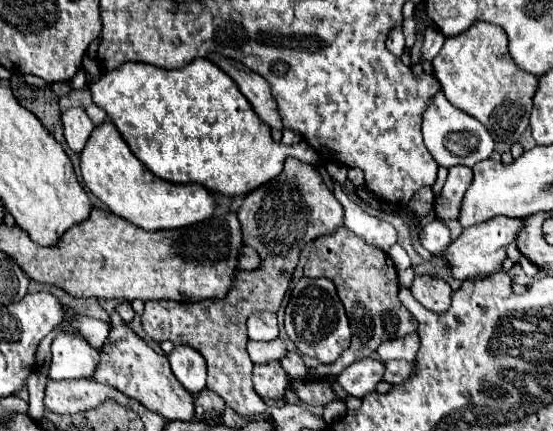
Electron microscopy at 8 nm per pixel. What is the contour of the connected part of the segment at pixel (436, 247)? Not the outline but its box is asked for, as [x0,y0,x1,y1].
[419,219,451,257]

